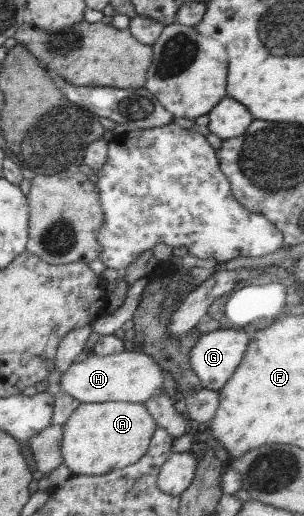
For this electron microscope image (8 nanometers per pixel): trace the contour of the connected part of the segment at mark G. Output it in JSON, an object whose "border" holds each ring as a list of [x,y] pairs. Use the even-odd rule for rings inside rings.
{"border":[[[232,328],[207,332],[197,339],[190,364],[206,389],[218,391],[225,387],[246,355],[248,340],[248,332]]]}

